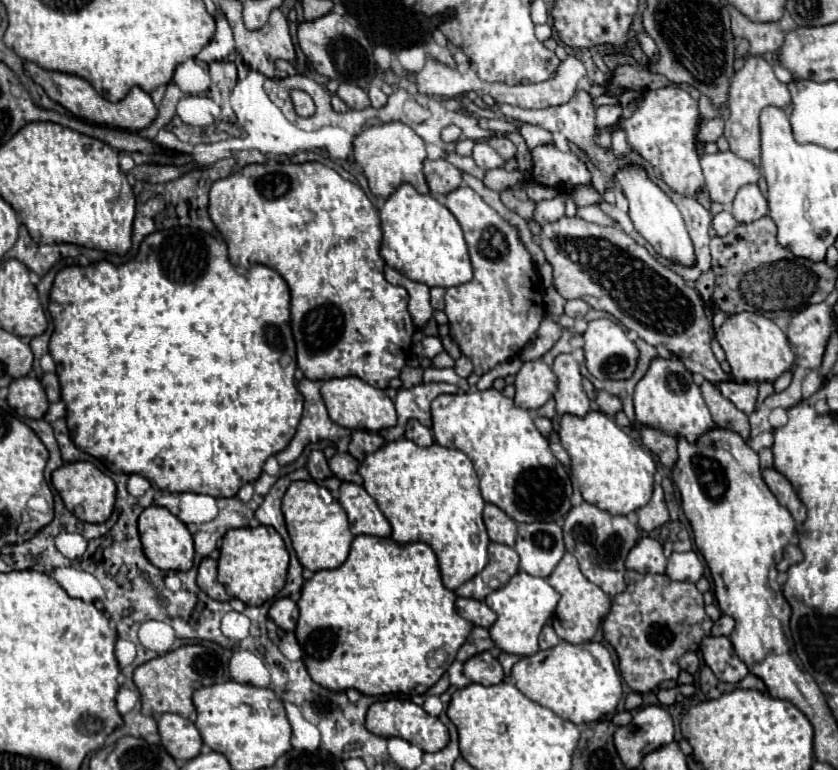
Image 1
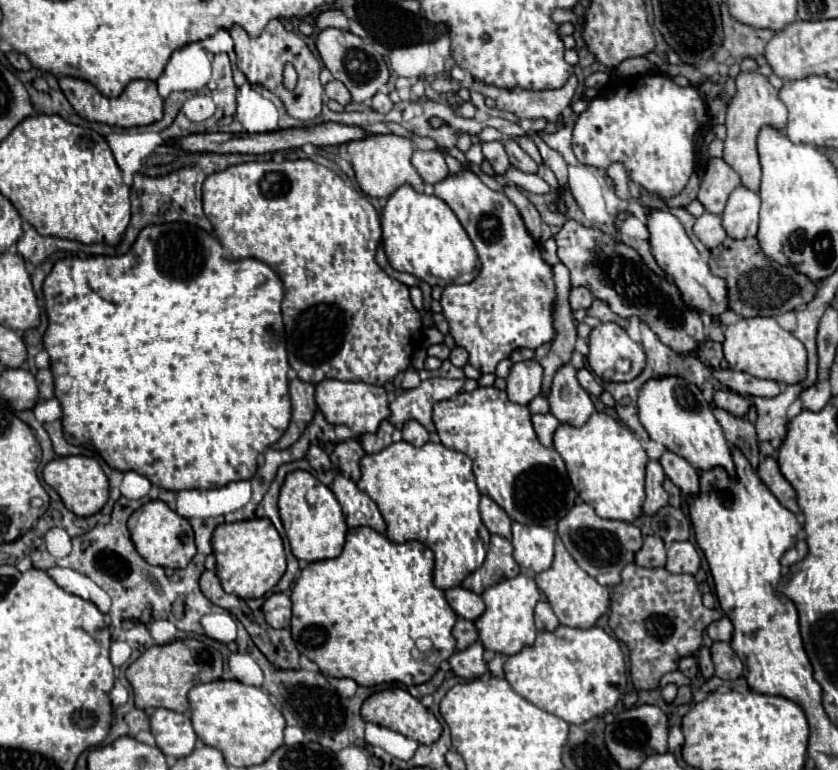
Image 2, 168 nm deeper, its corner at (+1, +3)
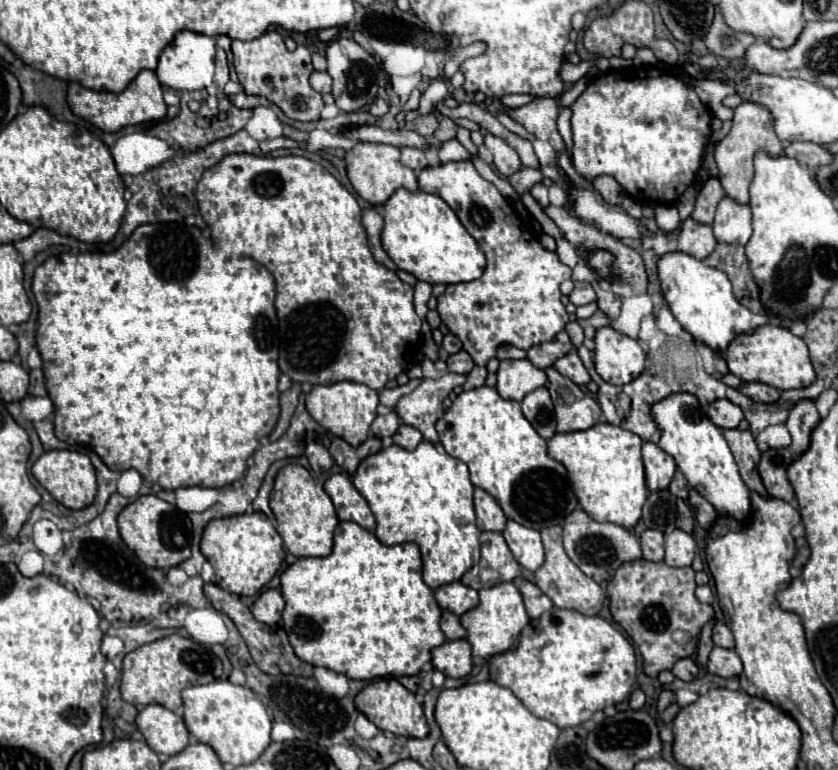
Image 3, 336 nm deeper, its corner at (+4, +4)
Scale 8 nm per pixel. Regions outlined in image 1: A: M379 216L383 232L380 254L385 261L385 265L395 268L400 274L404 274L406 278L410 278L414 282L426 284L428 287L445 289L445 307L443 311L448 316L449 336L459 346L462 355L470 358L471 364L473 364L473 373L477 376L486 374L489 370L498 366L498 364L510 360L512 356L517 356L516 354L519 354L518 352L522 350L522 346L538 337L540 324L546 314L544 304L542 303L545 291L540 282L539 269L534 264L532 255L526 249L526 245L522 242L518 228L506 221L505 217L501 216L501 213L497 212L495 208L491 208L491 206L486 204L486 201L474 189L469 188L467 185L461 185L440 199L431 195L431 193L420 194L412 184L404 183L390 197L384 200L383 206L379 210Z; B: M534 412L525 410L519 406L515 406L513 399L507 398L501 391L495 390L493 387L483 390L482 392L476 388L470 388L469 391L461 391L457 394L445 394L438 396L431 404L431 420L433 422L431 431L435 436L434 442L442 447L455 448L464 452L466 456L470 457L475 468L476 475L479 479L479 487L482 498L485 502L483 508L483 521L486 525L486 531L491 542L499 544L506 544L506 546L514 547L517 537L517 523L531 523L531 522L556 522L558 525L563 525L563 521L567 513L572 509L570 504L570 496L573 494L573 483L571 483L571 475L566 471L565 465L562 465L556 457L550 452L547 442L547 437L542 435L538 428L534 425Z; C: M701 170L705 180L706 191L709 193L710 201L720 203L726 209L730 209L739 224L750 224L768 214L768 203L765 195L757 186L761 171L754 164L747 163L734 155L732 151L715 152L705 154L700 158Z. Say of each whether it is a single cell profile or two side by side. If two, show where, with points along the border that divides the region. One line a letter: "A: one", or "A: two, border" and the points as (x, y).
A: two, border (441, 198), (461, 228), (472, 267), (472, 276), (469, 280), (444, 288)
B: two, border (485, 503), (489, 502), (497, 505), (511, 519), (517, 522)
C: two, border (756, 183), (744, 185), (733, 197), (730, 208)

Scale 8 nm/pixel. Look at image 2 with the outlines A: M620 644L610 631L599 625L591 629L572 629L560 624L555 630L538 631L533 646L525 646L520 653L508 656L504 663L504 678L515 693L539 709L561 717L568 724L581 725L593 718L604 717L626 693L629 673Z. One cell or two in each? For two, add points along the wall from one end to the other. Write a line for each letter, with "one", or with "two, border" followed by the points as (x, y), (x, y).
A: one

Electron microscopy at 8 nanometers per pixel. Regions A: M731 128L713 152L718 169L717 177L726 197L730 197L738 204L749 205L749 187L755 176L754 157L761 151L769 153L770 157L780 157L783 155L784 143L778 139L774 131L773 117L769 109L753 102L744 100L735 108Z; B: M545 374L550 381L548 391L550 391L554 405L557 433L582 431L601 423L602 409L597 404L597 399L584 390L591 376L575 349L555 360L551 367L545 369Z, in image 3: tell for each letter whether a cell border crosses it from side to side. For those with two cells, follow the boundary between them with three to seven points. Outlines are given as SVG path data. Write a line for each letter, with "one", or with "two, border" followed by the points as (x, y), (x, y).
A: one
B: two, border (550, 367), (566, 375), (583, 388)

